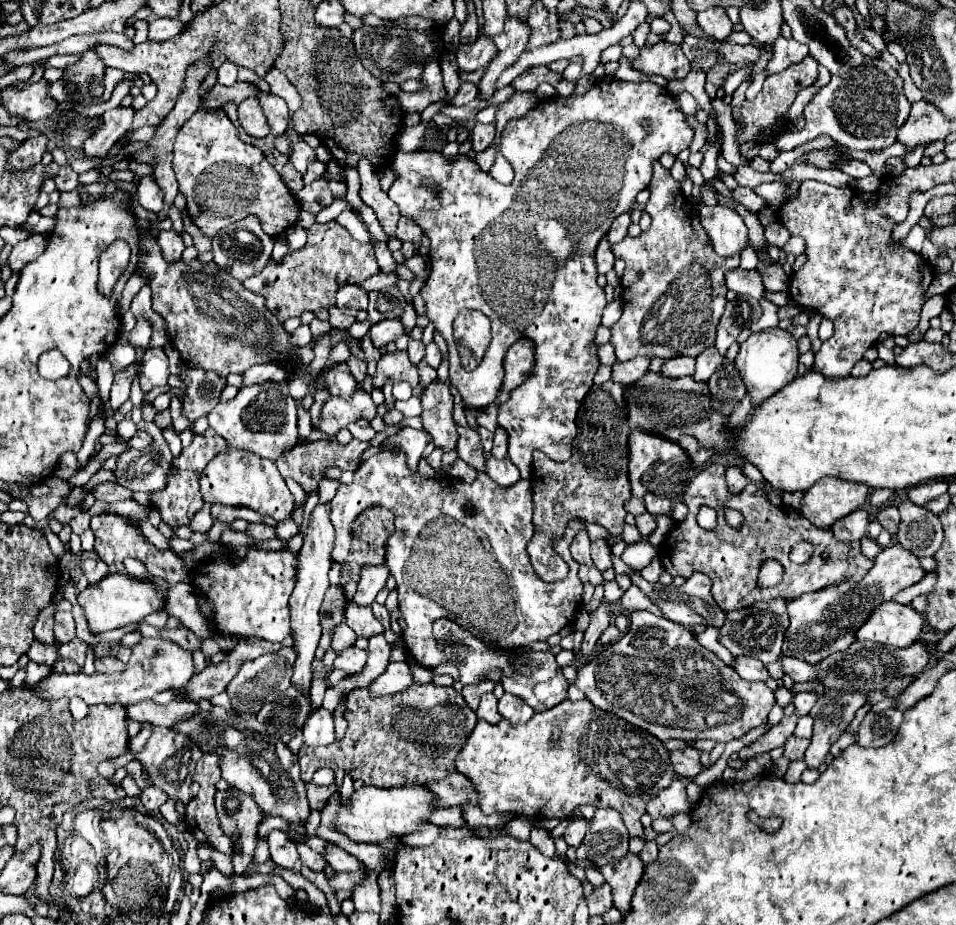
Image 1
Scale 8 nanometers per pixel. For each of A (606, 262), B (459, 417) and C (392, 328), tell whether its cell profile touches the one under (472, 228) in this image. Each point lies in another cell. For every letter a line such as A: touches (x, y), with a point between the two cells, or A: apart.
A: touches (595, 255)
B: touches (459, 395)
C: apart

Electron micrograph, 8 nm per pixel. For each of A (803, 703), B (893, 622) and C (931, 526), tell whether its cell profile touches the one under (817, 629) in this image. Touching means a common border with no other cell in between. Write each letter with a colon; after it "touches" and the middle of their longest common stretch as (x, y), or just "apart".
A: apart
B: touches (869, 615)
C: touches (907, 548)

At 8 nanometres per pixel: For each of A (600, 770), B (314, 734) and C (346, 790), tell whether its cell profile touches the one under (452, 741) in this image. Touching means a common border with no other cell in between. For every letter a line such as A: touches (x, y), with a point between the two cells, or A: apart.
A: touches (463, 745)
B: touches (319, 745)
C: touches (350, 775)

